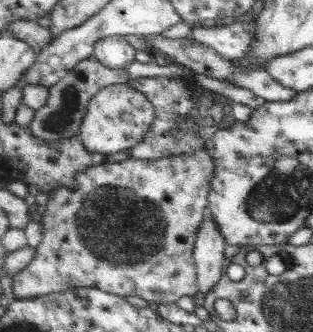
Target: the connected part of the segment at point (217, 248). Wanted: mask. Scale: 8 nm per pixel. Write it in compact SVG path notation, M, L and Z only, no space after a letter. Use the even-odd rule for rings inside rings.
M207 213L205 221L202 223L201 229L198 231L194 251L194 258L197 264L198 286L200 292L203 294L208 293L208 291L212 291L212 289L214 289L214 285L222 279L225 265L228 263L226 254L224 254L226 245L226 239L224 238L224 235L222 235L220 227L218 227L218 221L216 221L216 219L212 219L212 216Z

